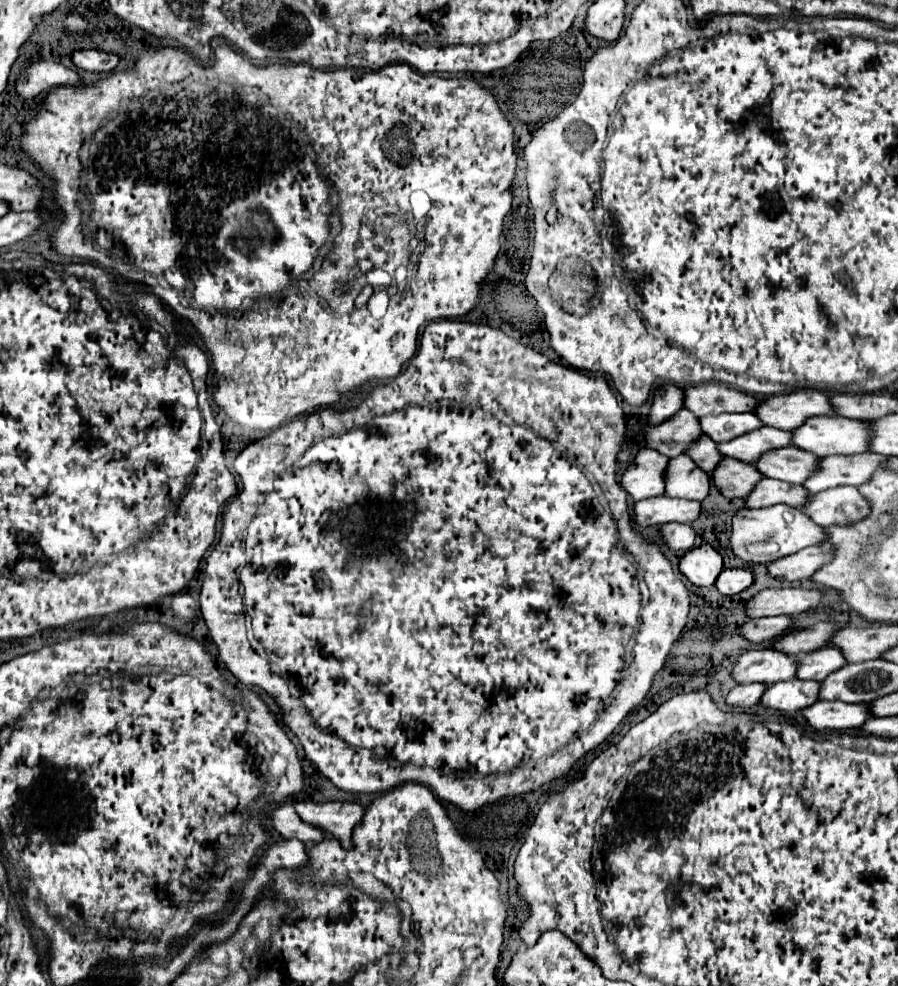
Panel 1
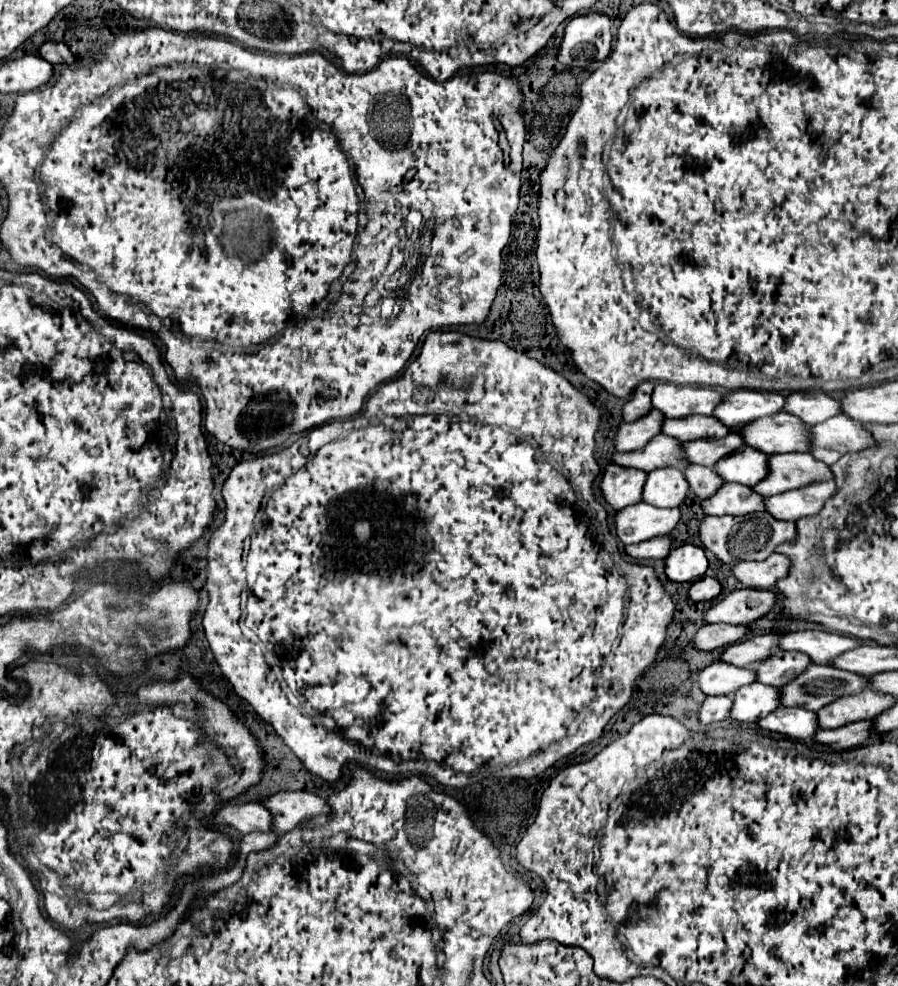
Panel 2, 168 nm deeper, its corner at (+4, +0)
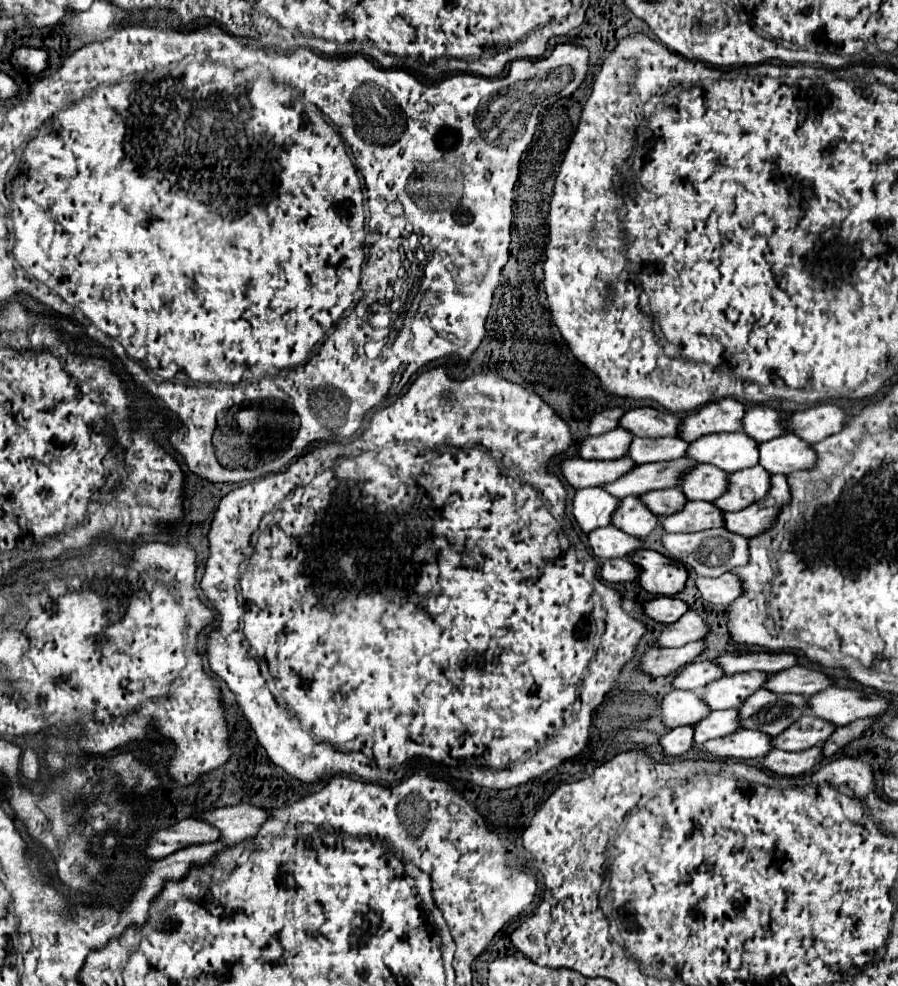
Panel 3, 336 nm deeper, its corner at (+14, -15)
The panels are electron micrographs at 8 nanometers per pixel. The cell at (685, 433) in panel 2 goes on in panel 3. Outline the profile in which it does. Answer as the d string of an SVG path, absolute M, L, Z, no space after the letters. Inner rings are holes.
M680 436L674 438L634 438L628 448L628 458L632 458L636 464L648 464L648 462L664 462L664 460L676 460L686 456L686 440Z

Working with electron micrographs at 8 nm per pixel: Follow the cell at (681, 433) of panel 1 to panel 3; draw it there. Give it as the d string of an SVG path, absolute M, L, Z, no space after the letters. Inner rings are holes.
M616 428L602 436L590 436L580 446L580 456L590 460L614 460L626 456L626 448L630 448L630 432L626 428Z

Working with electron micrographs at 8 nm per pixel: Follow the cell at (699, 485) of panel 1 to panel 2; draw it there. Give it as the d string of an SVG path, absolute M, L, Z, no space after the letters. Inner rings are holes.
M660 467L648 473L642 501L654 507L678 507L688 493L688 483L678 469Z

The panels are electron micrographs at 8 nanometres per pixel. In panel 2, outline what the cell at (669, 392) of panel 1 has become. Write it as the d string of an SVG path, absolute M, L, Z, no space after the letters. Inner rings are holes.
M646 381L634 389L632 397L622 407L624 421L636 421L636 417L642 417L644 413L648 413L648 409L652 409L652 401L650 401L652 389L654 389L654 383L650 383L650 381Z

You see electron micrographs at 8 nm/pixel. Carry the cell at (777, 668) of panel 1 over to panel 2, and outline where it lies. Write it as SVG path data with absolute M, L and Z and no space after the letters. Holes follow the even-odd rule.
M722 661L708 665L698 675L700 691L706 697L732 695L742 685L748 685L748 683L754 683L754 681L756 681L756 677L754 677L752 669L734 669L734 665L724 665Z

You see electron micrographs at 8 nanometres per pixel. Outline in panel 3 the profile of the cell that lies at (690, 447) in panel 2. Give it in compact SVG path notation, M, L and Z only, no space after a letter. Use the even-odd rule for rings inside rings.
M682 458L682 460L668 460L662 464L642 464L624 474L620 480L602 486L606 492L610 492L616 498L626 498L630 494L646 494L650 490L660 488L676 488L678 476L686 472L686 468L692 468L696 460Z

